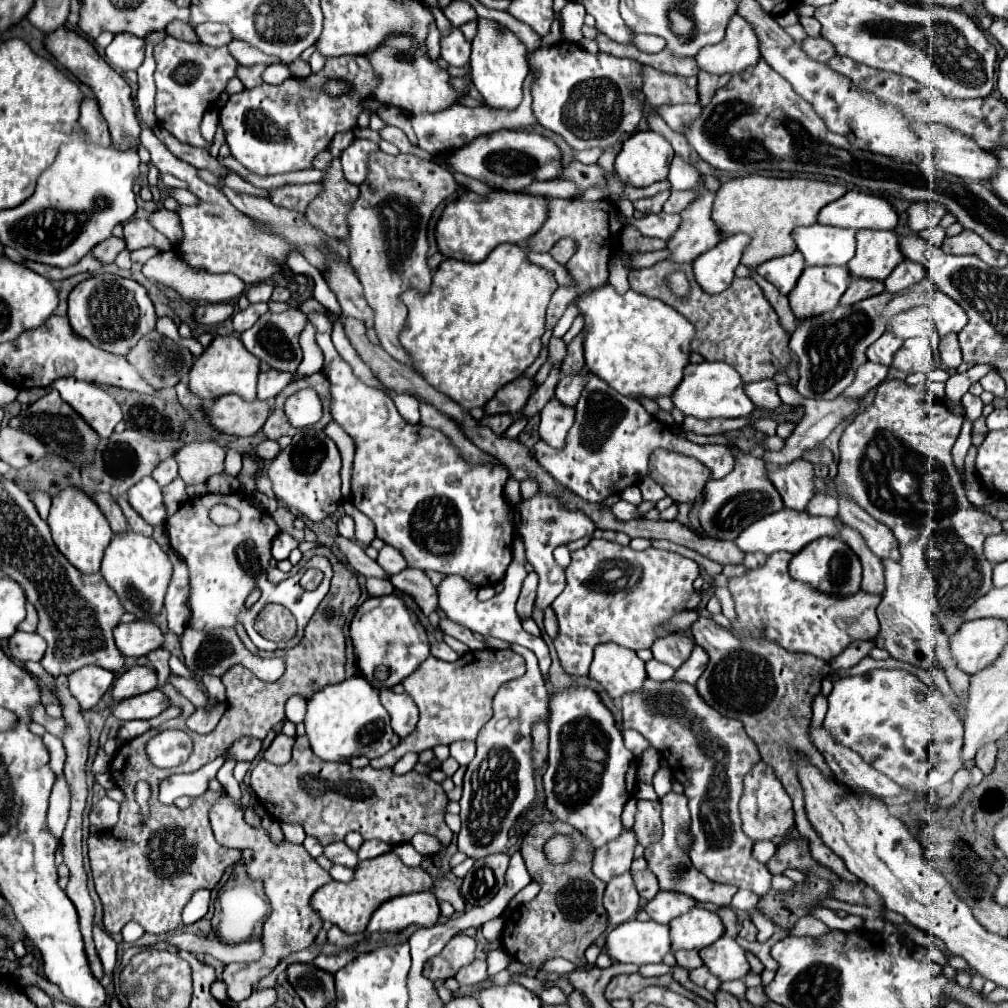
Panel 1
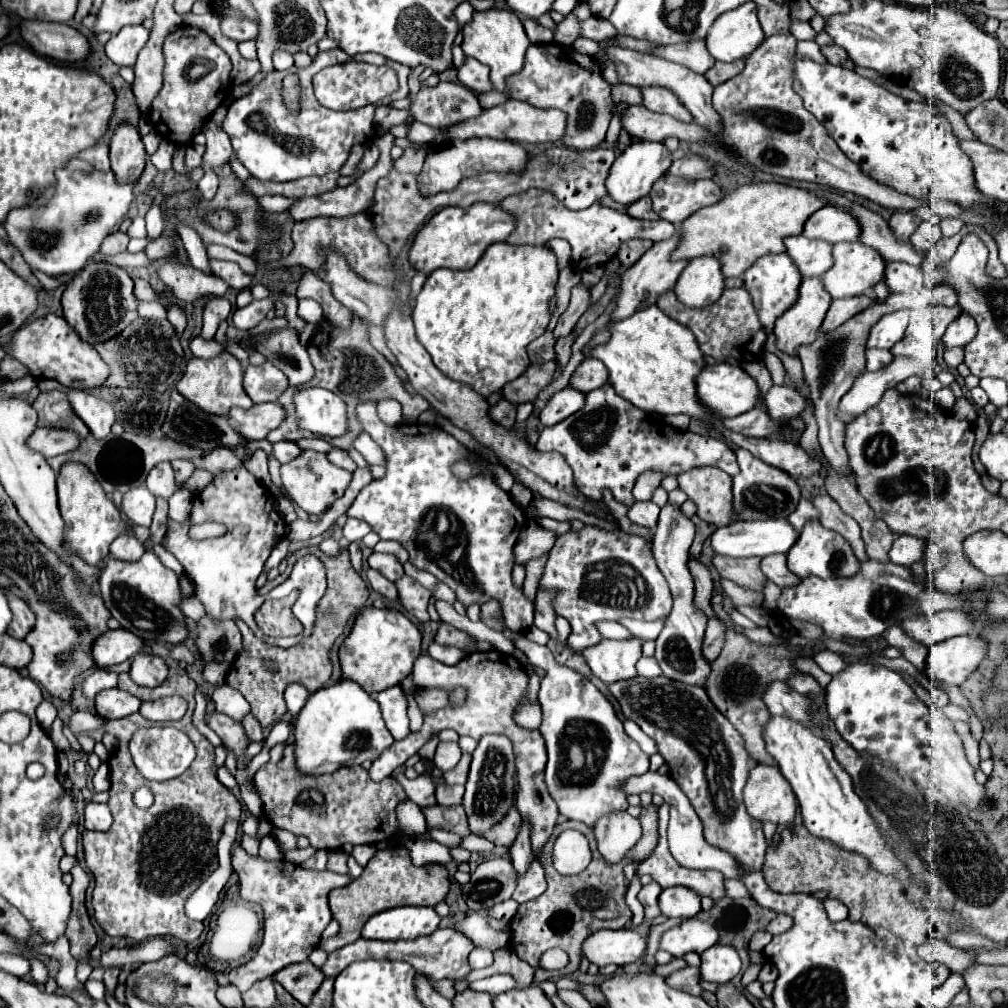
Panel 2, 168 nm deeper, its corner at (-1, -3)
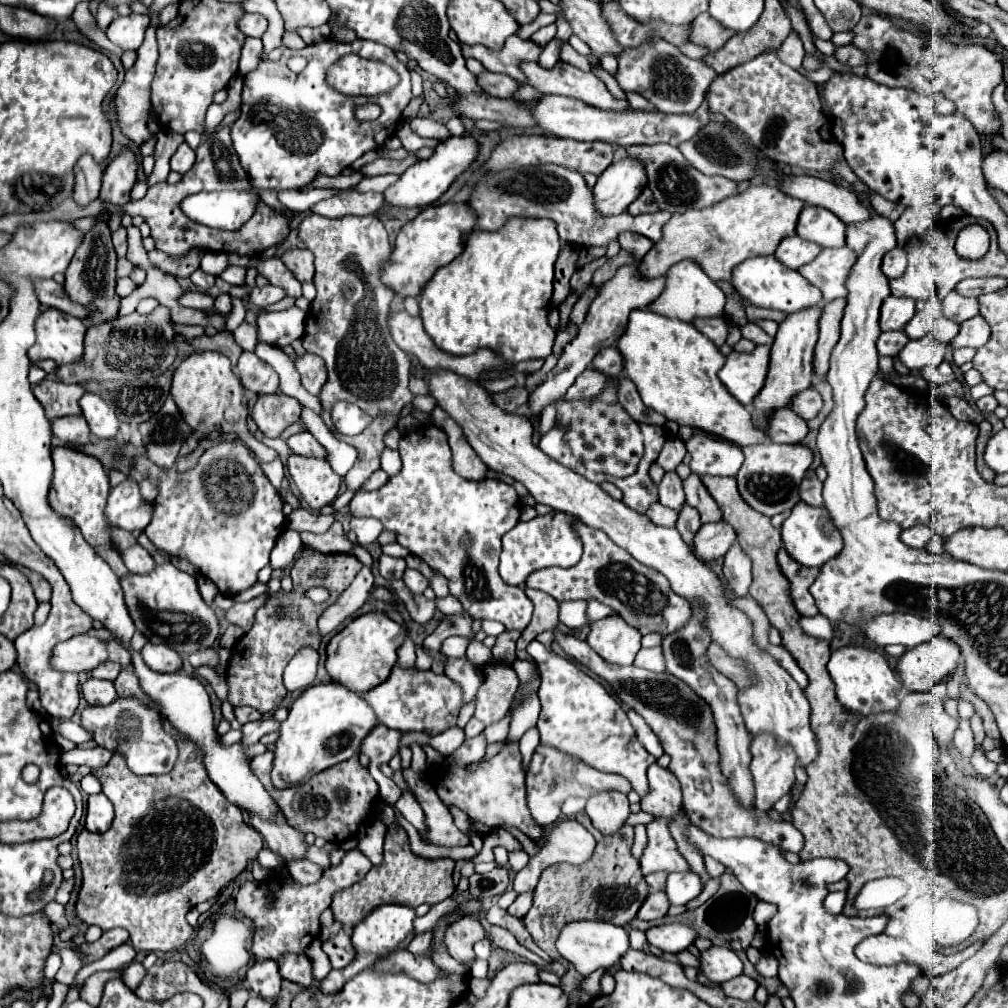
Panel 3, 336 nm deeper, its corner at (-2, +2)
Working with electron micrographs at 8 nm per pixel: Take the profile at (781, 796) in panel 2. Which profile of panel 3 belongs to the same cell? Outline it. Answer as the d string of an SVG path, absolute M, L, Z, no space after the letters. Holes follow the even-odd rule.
M768 733L752 737L750 753L750 771L756 787L756 807L770 811L772 805L782 795L786 795L796 781L796 757L794 753L790 753L790 749L778 749L778 741L774 741L774 737L770 737Z

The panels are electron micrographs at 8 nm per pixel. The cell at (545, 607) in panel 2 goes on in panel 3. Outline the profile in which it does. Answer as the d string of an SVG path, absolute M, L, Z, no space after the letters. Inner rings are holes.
M554 631L554 635L560 647L566 651L566 655L576 659L578 663L588 667L602 679L606 679L614 687L618 699L626 703L626 707L638 711L646 719L650 729L660 737L664 751L672 757L672 763L668 769L678 777L682 785L684 811L690 815L694 825L698 825L702 831L716 835L716 837L758 837L762 841L780 845L786 851L796 851L796 837L798 837L798 853L802 851L804 839L800 831L794 829L792 823L788 821L776 823L768 819L766 815L754 813L742 807L740 803L736 803L728 787L728 781L722 775L720 765L718 765L720 755L716 749L716 725L714 725L712 709L684 681L680 681L678 677L666 671L652 673L652 671L646 671L634 665L630 667L610 665L602 661L602 657L586 641L568 637L560 631Z

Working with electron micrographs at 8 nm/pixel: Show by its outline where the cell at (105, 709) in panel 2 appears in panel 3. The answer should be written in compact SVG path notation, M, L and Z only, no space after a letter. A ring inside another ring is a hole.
M94 677L84 681L80 685L80 689L82 689L82 695L88 701L88 705L108 705L118 697L112 681L102 681L102 679L94 679Z

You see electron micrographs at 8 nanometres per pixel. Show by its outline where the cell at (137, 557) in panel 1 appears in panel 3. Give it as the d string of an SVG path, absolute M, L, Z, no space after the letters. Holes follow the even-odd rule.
M172 563L156 565L156 569L148 575L126 575L120 579L120 585L136 629L142 631L150 643L170 645L180 655L210 649L216 643L220 635L220 621L214 609L202 601L196 579L176 569Z

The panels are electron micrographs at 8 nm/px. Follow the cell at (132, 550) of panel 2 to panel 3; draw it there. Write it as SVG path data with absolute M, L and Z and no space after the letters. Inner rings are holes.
M134 545L126 551L120 551L126 567L130 569L130 573L150 573L150 569L154 569L154 559L150 557L150 553L140 547L140 545Z

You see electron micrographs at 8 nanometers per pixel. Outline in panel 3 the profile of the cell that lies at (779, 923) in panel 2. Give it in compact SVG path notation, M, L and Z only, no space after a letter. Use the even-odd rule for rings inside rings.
M758 901L758 905L754 909L756 909L754 911L754 921L758 925L766 925L774 917L774 913L776 913L774 903L768 903L768 901Z

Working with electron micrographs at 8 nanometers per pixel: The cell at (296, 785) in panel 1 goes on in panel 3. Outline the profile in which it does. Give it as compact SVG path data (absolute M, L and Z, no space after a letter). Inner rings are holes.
M266 751L264 755L258 755L250 761L252 773L262 781L266 791L272 795L272 799L282 809L286 821L290 827L302 831L302 833L314 833L316 837L326 839L328 843L342 843L348 837L358 833L358 827L372 817L372 805L378 799L378 785L370 777L370 773L360 765L358 757L350 757L348 761L342 761L330 769L324 769L310 781L286 789L274 789L270 781L270 769L272 769L274 753ZM344 787L348 791L348 803L340 803L336 799L336 789Z

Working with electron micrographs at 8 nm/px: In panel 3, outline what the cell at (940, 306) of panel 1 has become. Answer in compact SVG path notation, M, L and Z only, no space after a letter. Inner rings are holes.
M976 315L974 319L968 319L960 325L960 333L952 339L952 347L960 349L960 347L982 347L986 345L986 341L990 339L990 327L984 321L984 317Z

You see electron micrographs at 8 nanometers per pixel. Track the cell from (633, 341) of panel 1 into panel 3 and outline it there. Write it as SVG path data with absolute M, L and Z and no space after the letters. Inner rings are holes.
M638 309L630 315L626 333L618 339L616 347L624 355L624 375L636 383L646 407L678 425L702 429L740 447L766 441L766 435L752 425L750 411L740 401L734 401L718 381L718 369L726 357L692 323Z

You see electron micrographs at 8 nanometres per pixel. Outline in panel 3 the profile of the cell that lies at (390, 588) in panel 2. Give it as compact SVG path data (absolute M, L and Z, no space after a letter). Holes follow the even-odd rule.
M392 581L390 585L392 585L392 589L396 591L398 599L406 605L410 617L412 617L416 623L428 623L428 621L432 619L432 615L434 615L434 611L436 611L434 601L426 599L424 595L414 595L414 593L410 593L410 589L406 589L404 581Z

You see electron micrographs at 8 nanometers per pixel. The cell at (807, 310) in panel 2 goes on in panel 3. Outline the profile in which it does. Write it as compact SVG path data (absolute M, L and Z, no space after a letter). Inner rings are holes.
M812 307L804 309L798 313L790 313L778 327L778 333L772 343L772 353L770 353L770 369L768 377L764 383L764 389L754 397L754 411L752 411L752 425L758 427L760 431L766 431L766 425L770 421L770 413L774 409L788 407L792 397L798 395L802 389L812 387L812 357L814 357L814 345L818 339L818 319L820 319L822 309Z

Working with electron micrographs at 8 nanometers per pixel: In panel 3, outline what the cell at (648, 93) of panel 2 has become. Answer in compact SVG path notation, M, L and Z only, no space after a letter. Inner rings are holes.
M650 41L650 45L640 45L638 49L624 49L622 57L618 57L618 71L614 75L622 91L634 91L648 99L658 111L676 115L696 113L714 77L716 73L710 69L710 65L686 57L668 41Z

